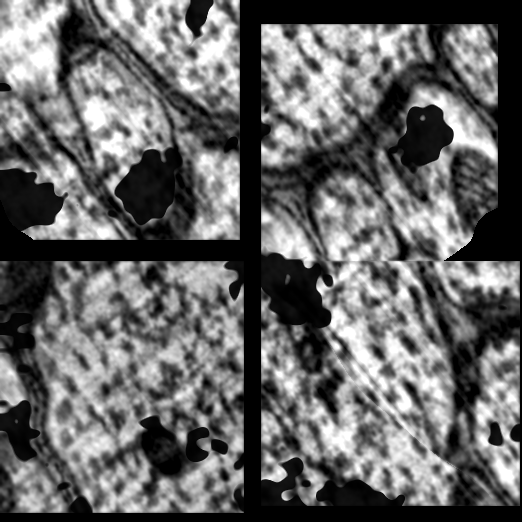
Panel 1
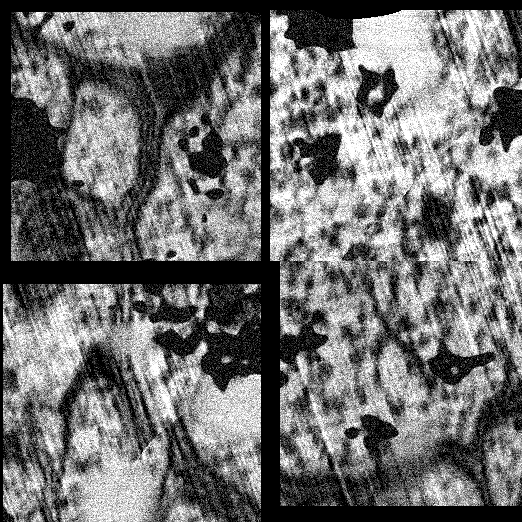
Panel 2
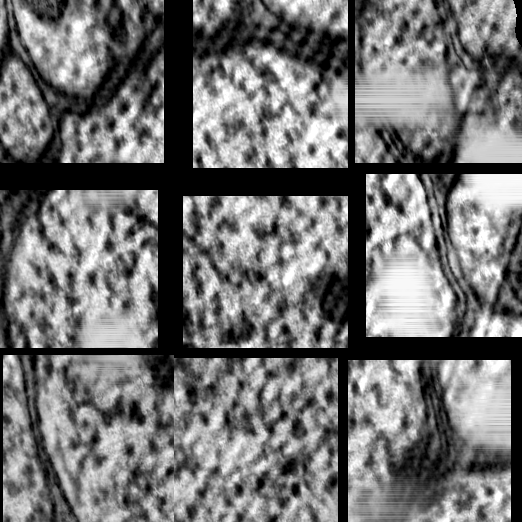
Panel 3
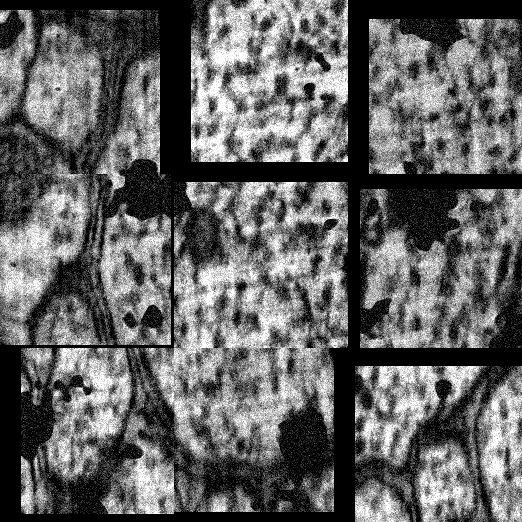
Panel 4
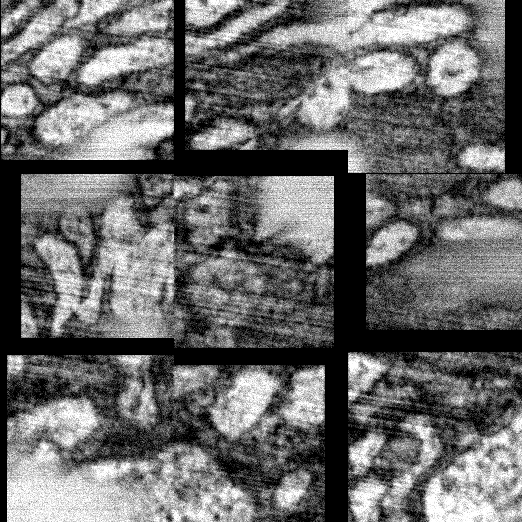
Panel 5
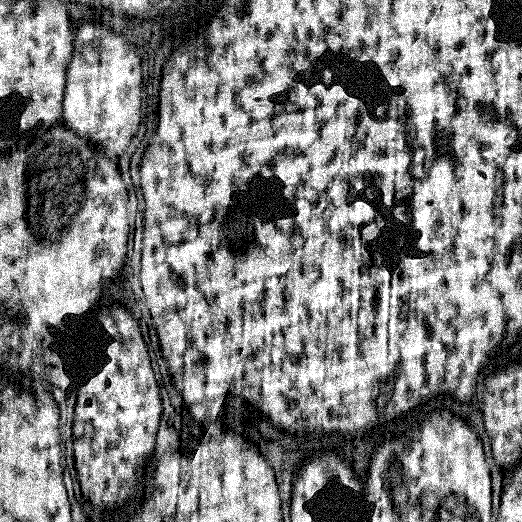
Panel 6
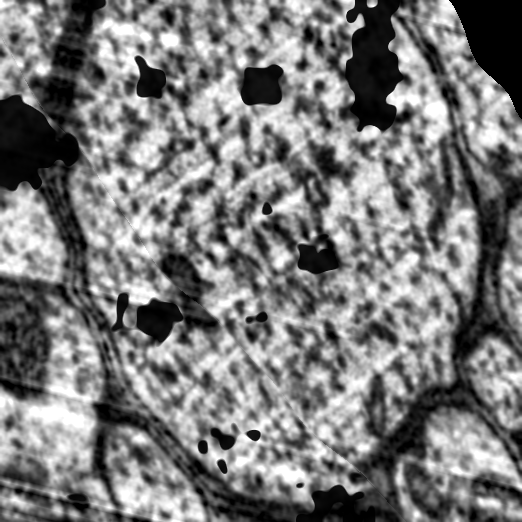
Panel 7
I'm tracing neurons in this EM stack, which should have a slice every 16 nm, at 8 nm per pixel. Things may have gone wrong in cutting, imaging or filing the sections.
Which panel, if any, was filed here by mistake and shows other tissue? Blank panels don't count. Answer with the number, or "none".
5

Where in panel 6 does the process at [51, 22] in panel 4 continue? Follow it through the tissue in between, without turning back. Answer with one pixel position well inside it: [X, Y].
[102, 102]

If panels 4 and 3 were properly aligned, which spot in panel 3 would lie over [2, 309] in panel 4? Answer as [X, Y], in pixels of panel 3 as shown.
[492, 119]

